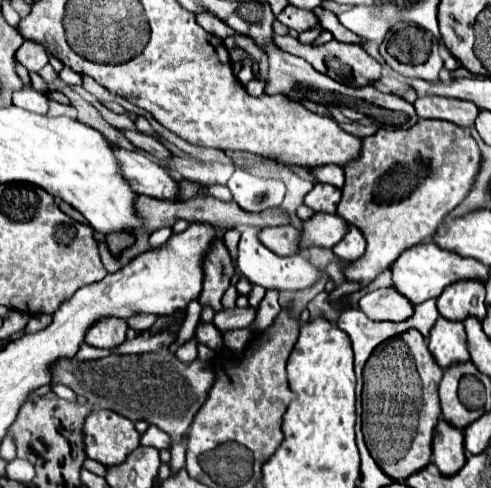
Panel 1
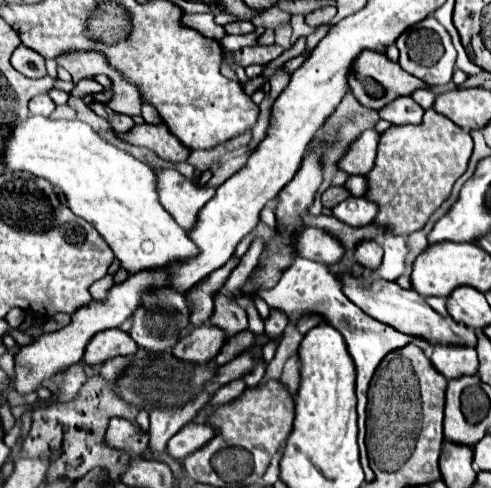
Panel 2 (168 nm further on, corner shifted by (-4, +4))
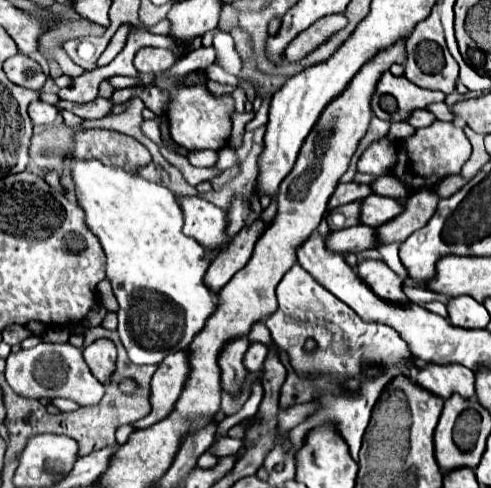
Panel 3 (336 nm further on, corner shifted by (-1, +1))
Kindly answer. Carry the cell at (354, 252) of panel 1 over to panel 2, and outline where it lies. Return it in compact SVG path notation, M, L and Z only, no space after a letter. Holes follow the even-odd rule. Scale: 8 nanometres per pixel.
M363 240L355 248L355 262L367 268L377 268L383 258L383 248L375 240Z

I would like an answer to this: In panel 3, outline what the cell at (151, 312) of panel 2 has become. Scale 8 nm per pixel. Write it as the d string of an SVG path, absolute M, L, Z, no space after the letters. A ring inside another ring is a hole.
M76 161L70 167L78 205L84 209L86 223L106 253L106 277L120 303L118 335L128 359L136 365L158 365L166 355L186 349L218 307L218 293L204 281L210 267L208 251L196 239L184 235L182 209L166 187L142 179L138 173L128 173L122 167L106 167L100 161Z

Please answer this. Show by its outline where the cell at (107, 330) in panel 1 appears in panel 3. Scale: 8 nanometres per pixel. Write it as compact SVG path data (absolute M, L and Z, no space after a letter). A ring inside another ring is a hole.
M96 339L84 349L84 361L88 363L92 375L108 385L112 373L116 371L116 347L110 339Z

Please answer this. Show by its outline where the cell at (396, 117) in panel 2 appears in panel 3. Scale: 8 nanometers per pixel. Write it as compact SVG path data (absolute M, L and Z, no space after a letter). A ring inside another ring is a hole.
M418 109L418 111L414 111L412 117L408 119L408 123L410 123L412 127L416 127L416 129L420 129L420 127L428 127L428 125L432 125L434 121L436 121L436 117L434 117L430 111L426 111L426 109Z

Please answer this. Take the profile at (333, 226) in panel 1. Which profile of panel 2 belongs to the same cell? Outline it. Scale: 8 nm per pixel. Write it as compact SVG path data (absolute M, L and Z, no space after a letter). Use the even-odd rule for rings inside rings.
M349 196L341 204L337 204L331 212L333 212L333 218L337 218L339 222L353 226L353 228L361 228L373 222L377 214L377 206L365 198Z

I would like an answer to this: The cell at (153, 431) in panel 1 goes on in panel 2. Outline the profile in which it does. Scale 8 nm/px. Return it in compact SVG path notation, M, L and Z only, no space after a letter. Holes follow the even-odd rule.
M189 422L189 424L185 424L185 428L181 428L181 432L177 432L169 440L167 454L171 458L175 458L175 460L183 460L191 452L195 452L197 448L201 448L203 444L207 444L213 438L213 434L215 434L213 428L207 428L205 424Z

